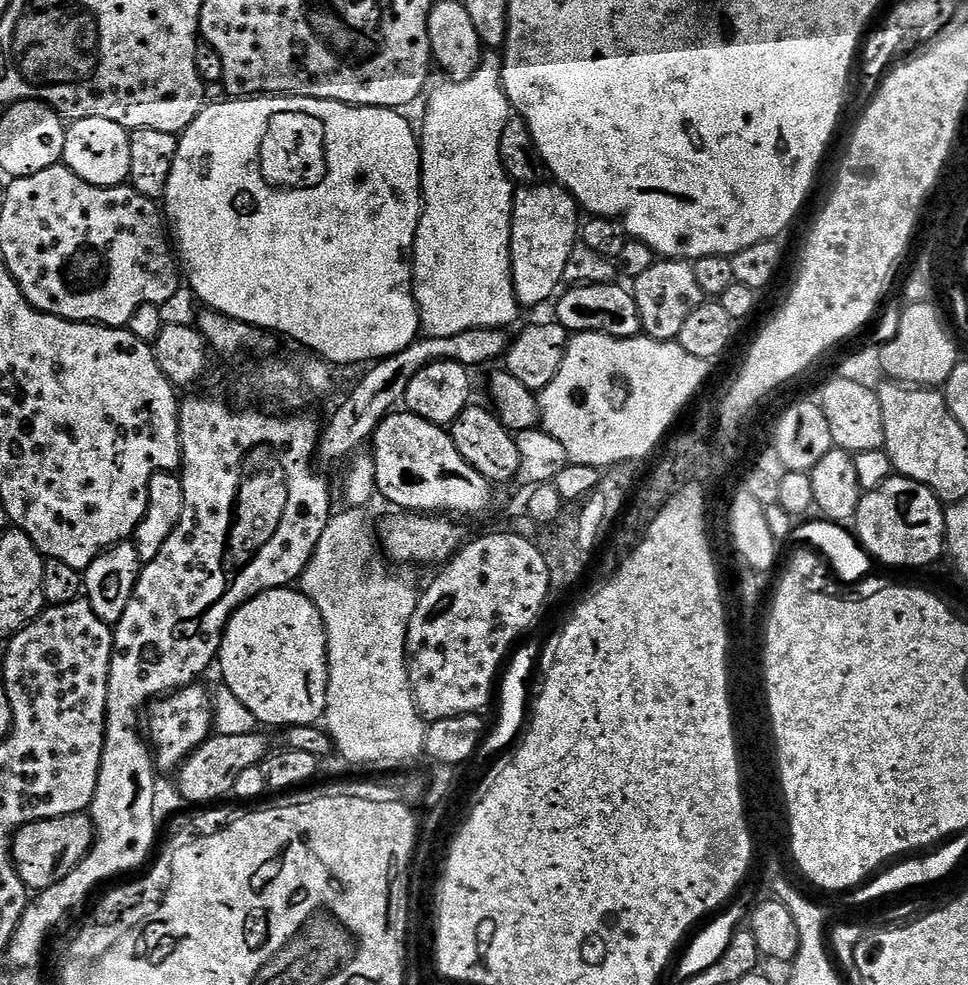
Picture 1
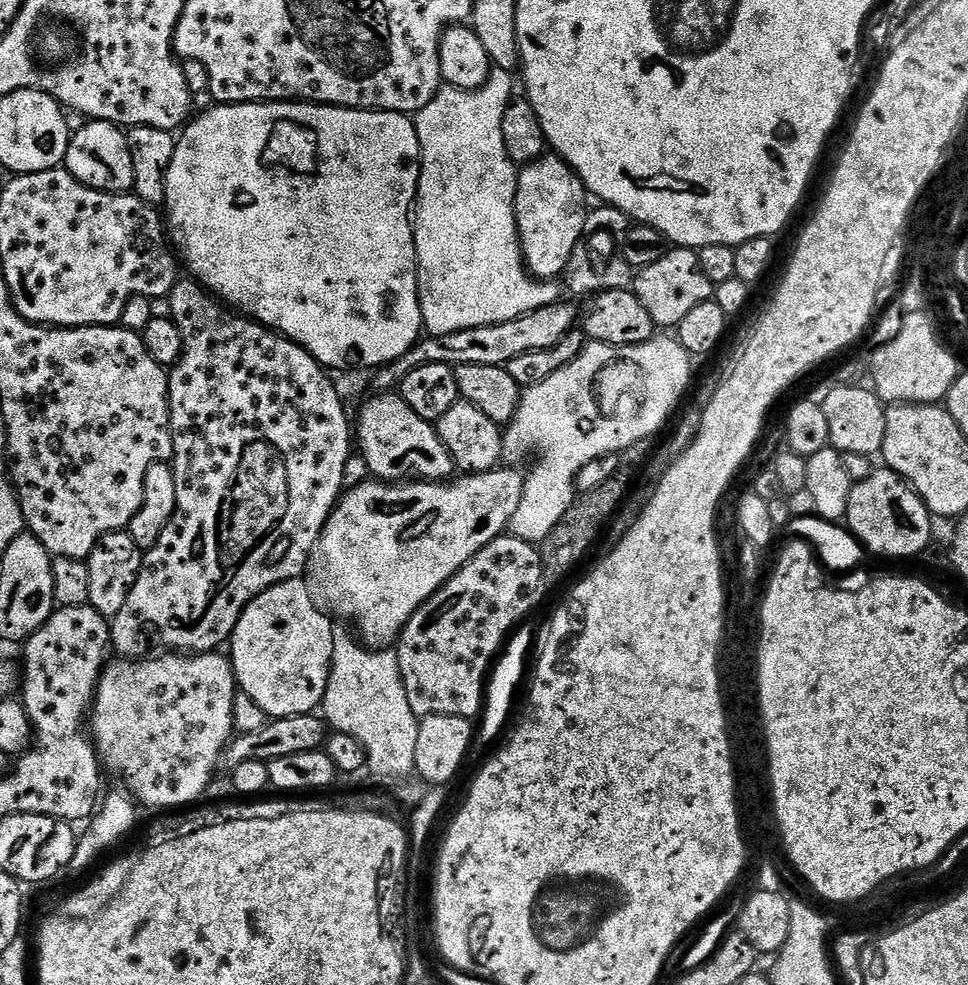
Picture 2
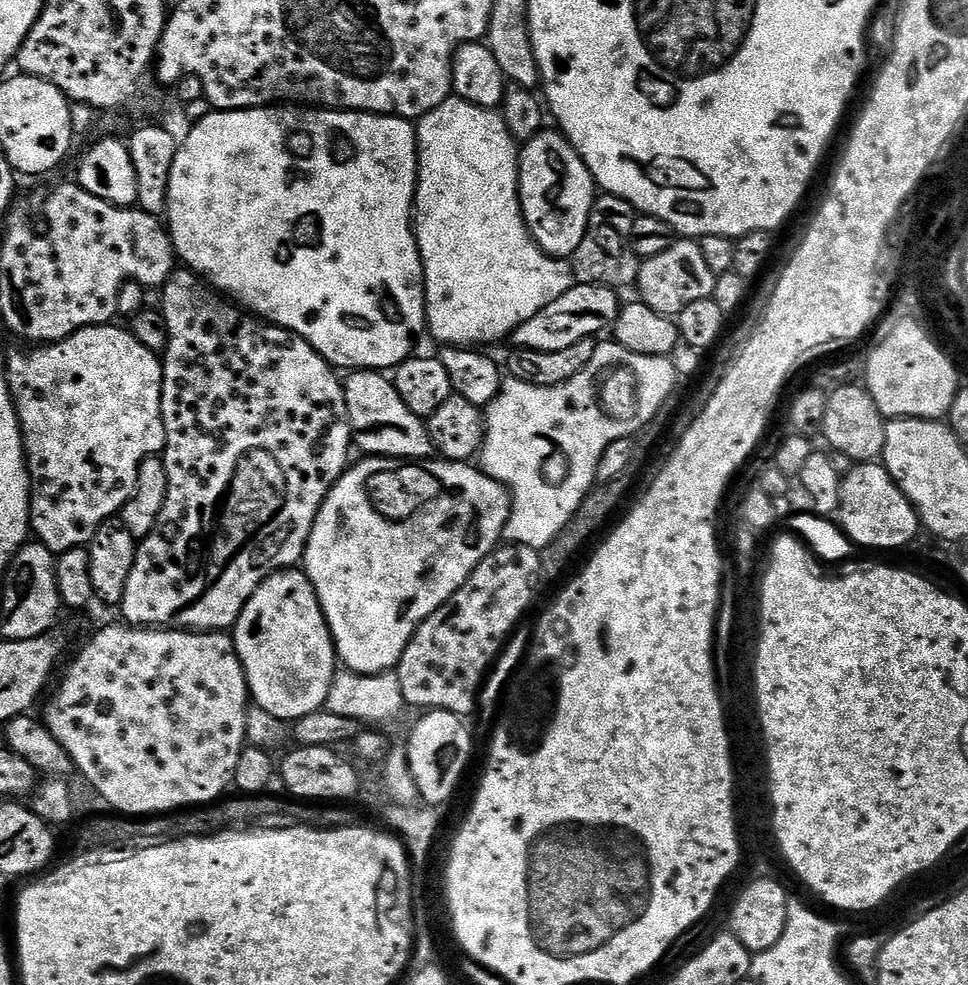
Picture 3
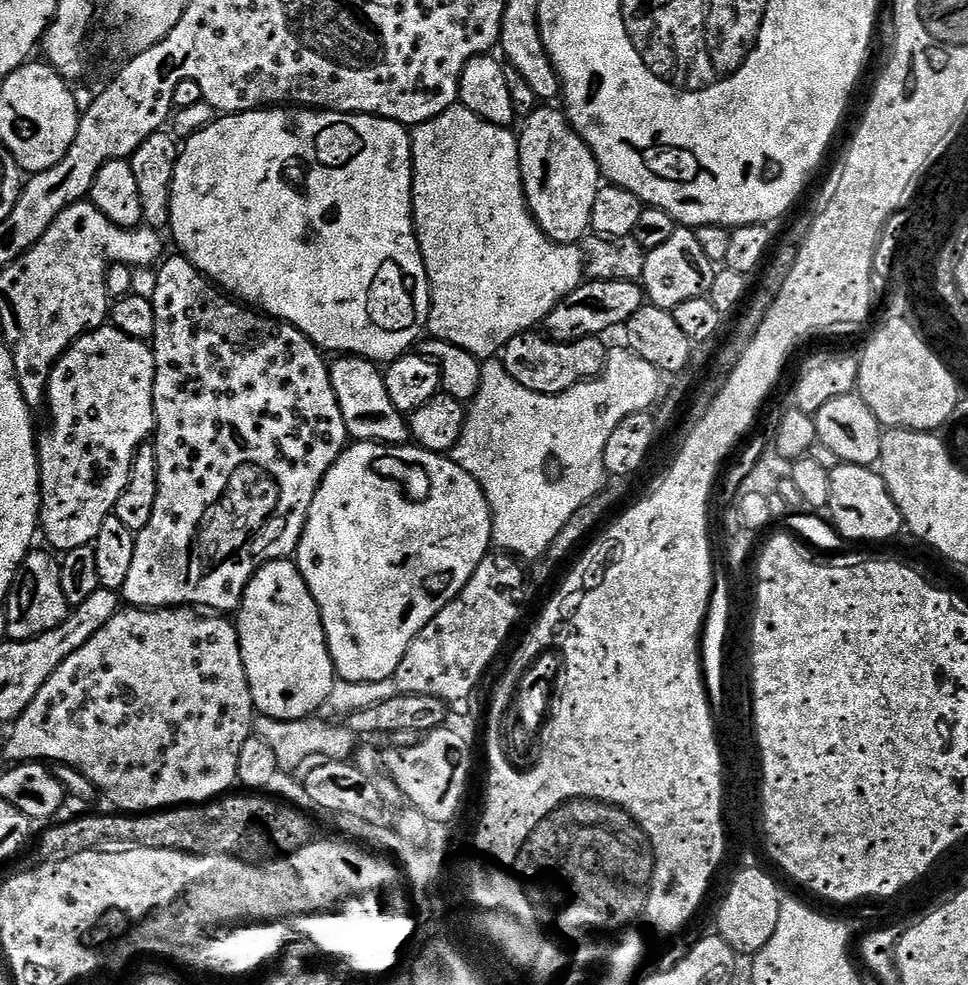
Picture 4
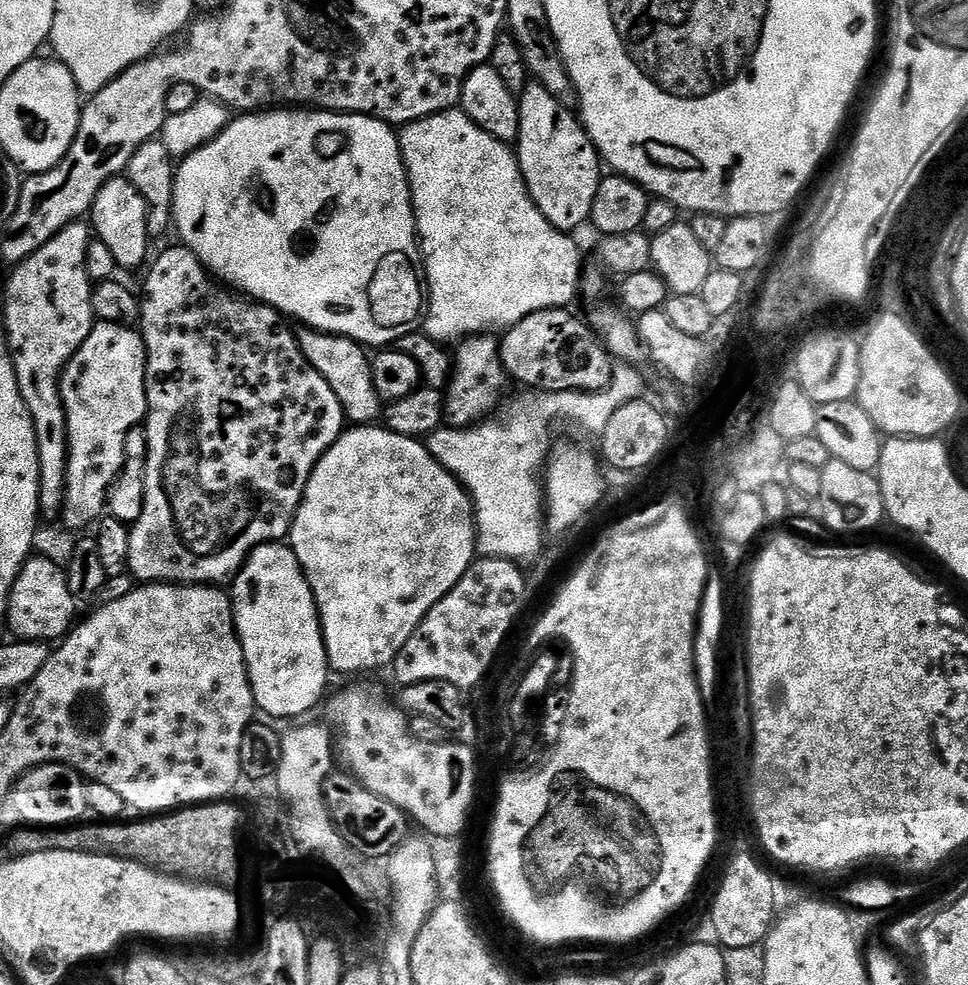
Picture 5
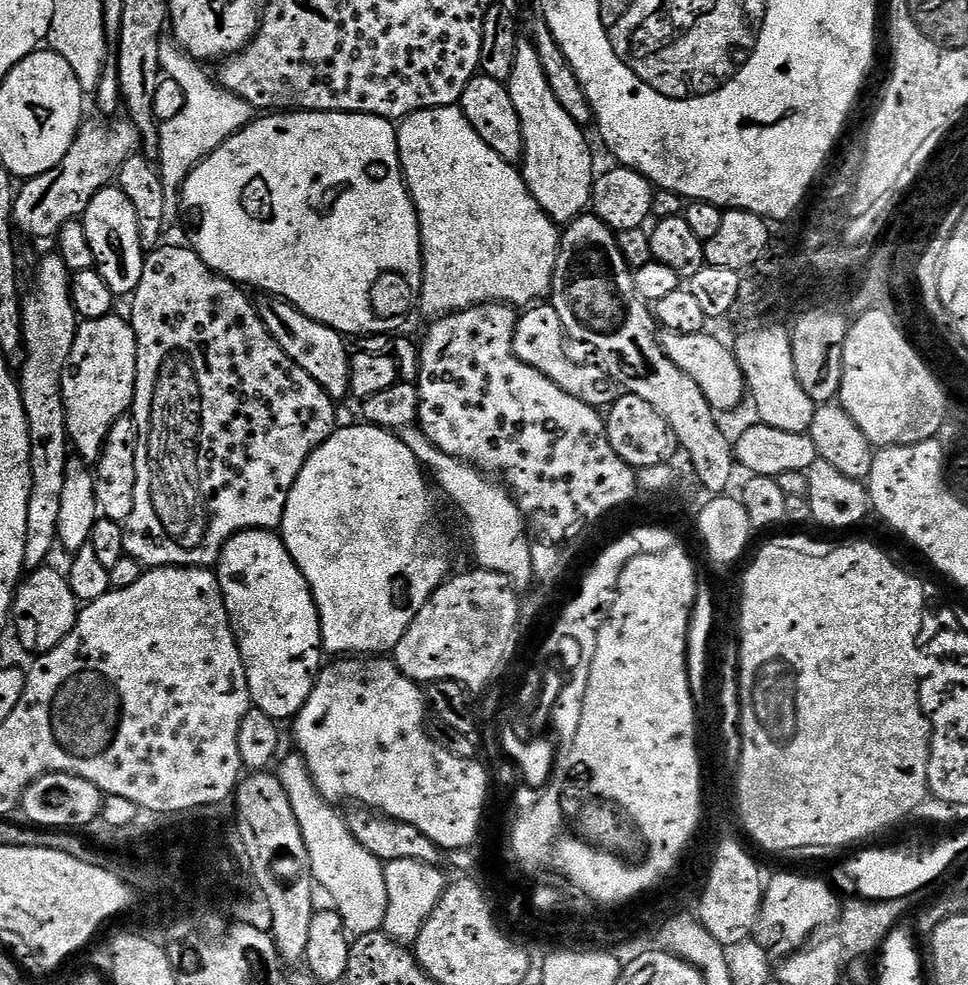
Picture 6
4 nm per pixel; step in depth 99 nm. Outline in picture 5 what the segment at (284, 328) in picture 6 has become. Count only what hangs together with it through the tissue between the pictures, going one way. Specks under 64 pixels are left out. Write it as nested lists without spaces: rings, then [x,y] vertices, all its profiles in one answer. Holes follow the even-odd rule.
[[[301,327],[298,332],[300,352],[330,382],[330,390],[338,394],[338,402],[344,407],[344,415],[353,425],[372,426],[381,419],[382,401],[374,390],[370,356],[361,345],[345,336],[332,336],[328,332],[318,332],[314,328]]]

